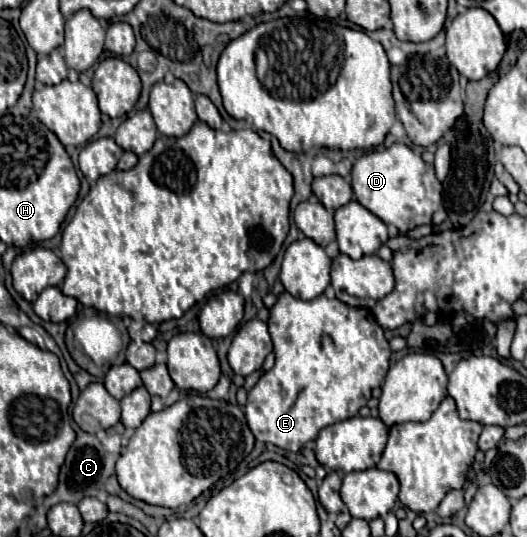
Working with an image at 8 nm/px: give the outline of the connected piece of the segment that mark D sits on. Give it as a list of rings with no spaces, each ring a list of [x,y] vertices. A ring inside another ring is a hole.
[[[393,143],[389,149],[379,149],[359,157],[351,171],[351,187],[357,201],[377,215],[383,223],[407,233],[419,225],[429,225],[433,213],[441,207],[441,181],[435,177],[433,165],[427,165],[421,155],[413,153],[405,143]]]

